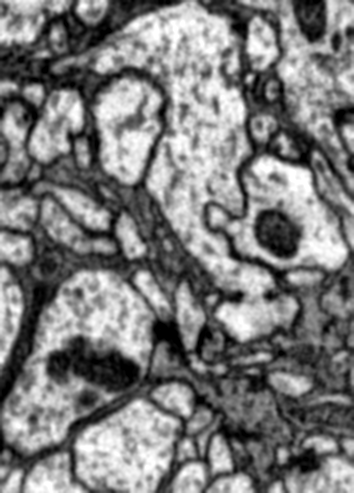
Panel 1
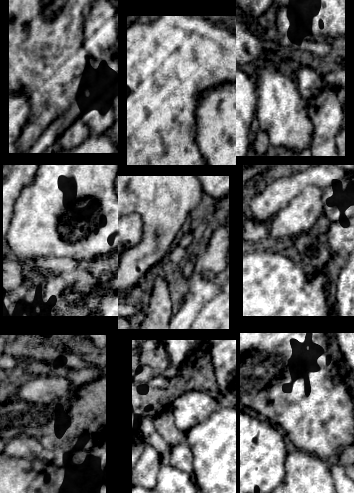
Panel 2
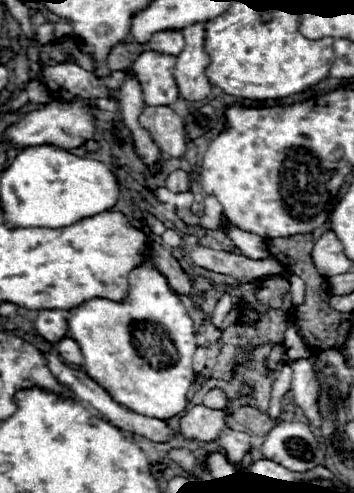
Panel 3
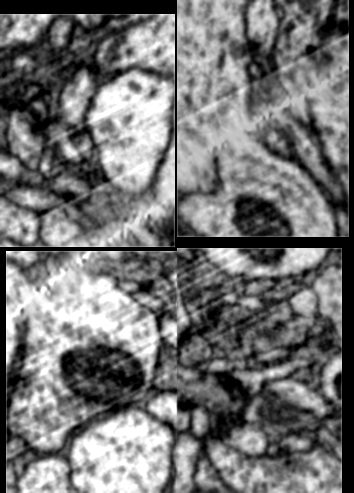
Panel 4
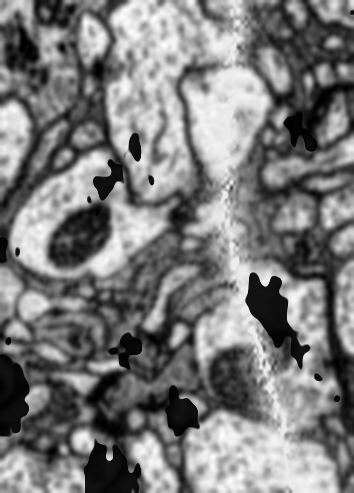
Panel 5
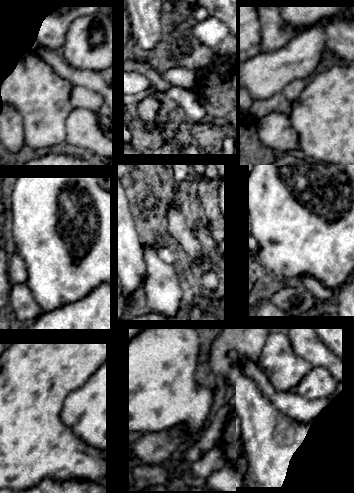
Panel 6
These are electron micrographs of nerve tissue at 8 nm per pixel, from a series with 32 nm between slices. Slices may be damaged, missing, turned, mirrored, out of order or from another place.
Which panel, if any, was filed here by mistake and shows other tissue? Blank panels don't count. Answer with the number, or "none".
none

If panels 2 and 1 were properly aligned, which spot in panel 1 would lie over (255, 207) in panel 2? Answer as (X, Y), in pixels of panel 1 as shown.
(105, 220)

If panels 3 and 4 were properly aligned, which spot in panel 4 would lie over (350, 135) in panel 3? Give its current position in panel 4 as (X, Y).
(51, 418)

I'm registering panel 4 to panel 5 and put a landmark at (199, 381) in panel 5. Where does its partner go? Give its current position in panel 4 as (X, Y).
(155, 381)

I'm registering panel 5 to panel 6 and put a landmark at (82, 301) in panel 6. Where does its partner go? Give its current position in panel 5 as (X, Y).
(133, 171)

